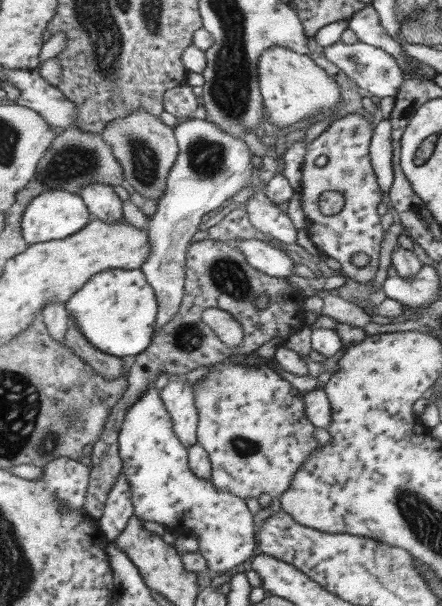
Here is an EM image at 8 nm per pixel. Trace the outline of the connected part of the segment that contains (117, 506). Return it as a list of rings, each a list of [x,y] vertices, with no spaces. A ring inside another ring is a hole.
[[[122,472],[107,501],[104,515],[99,519],[102,532],[114,542],[134,515],[132,485],[129,484],[129,477]]]

